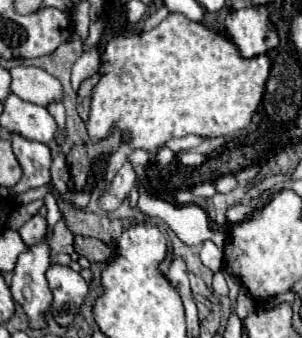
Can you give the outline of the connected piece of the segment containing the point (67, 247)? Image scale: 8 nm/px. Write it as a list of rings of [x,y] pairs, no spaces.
[[[60,219],[56,223],[56,227],[52,227],[52,233],[46,237],[46,243],[52,251],[52,259],[56,259],[58,253],[72,253],[74,251],[74,243],[72,243],[72,231],[68,227],[68,223],[64,219]]]

